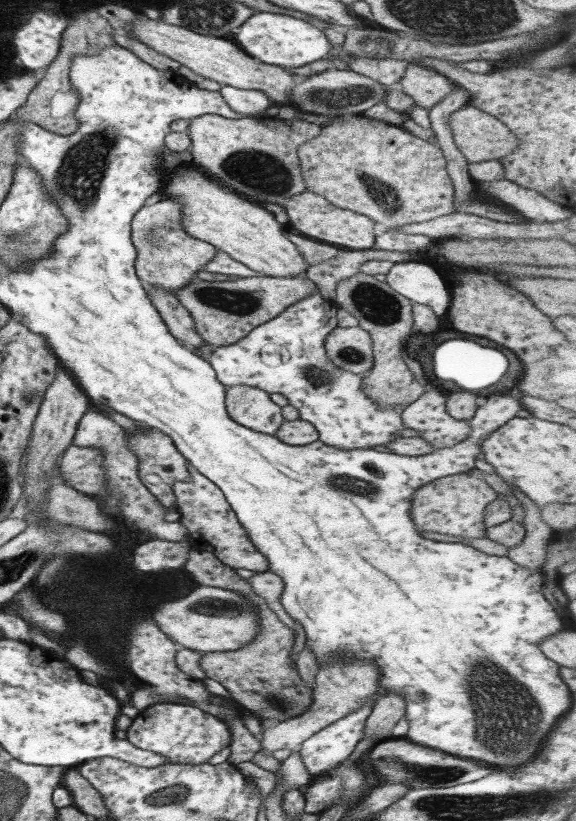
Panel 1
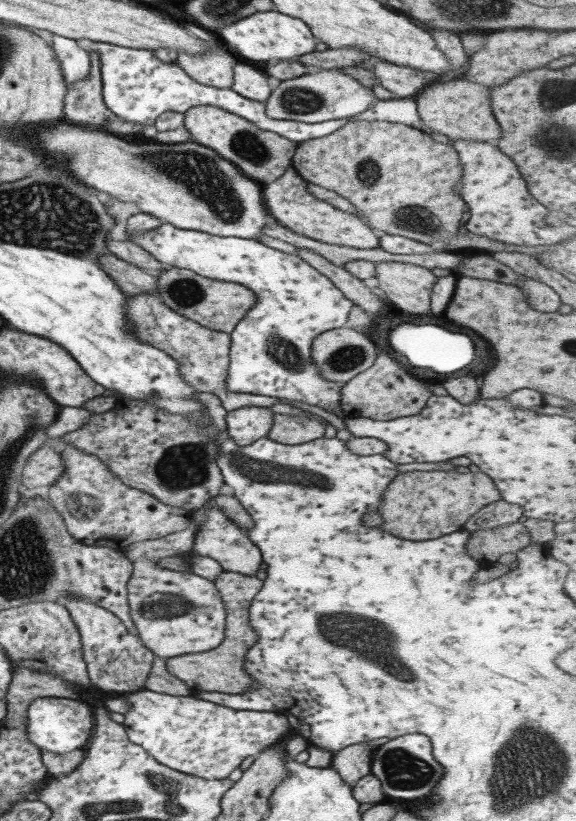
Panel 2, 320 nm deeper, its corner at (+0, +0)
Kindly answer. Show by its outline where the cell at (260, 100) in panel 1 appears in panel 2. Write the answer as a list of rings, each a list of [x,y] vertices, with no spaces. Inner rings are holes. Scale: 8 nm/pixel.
[[[235,62],[232,66],[232,85],[230,89],[243,98],[265,102],[270,95],[273,82],[261,71]]]

